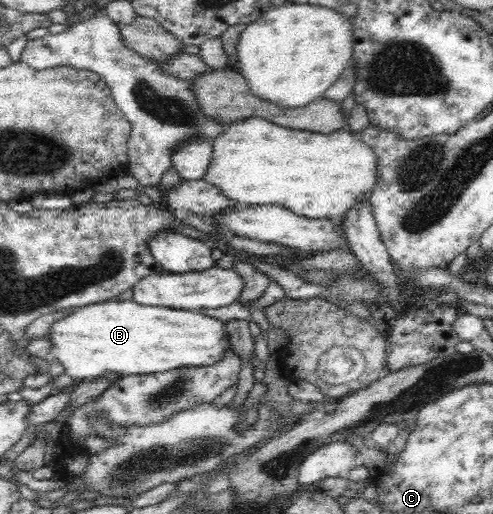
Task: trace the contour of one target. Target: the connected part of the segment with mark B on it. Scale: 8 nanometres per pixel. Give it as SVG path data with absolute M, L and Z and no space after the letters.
M110 299L72 309L66 316L55 320L44 336L50 341L47 359L58 362L61 372L71 376L76 383L106 373L154 374L180 366L208 366L216 362L224 348L229 346L225 324L215 318L198 311L142 306L132 299Z

